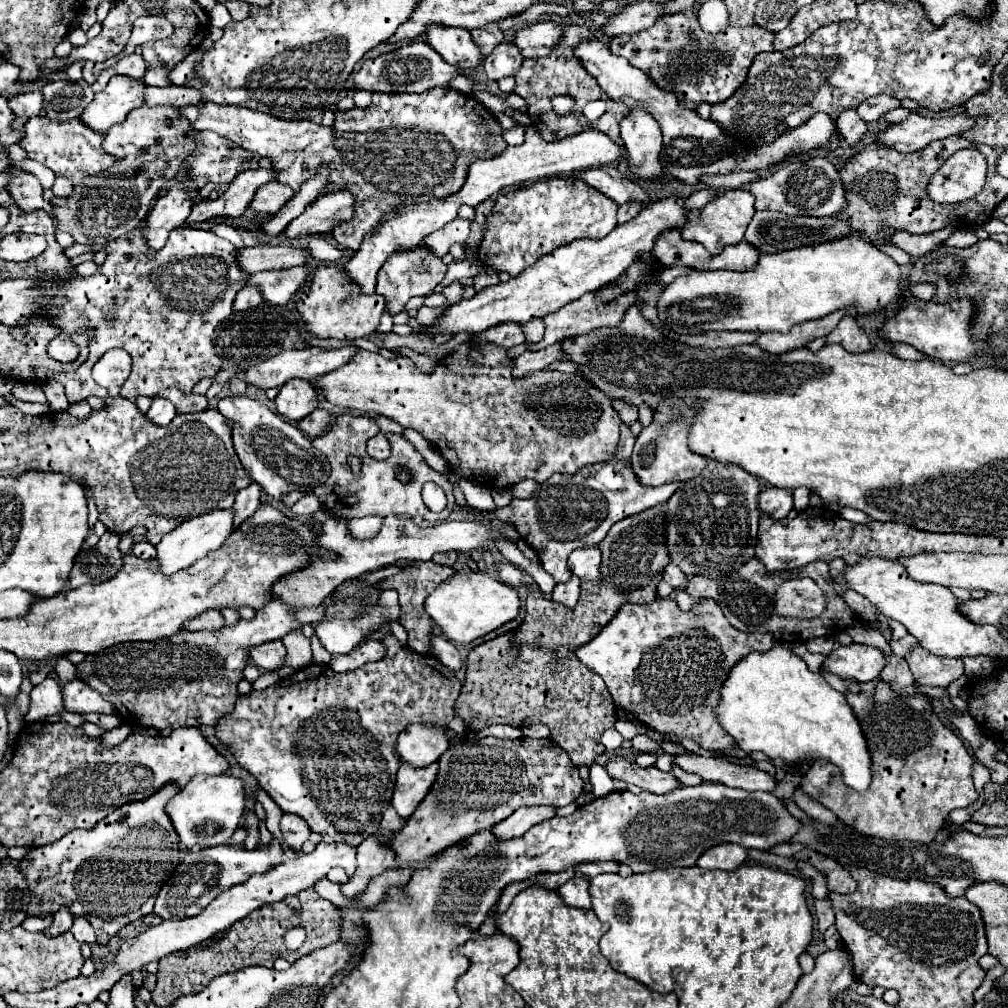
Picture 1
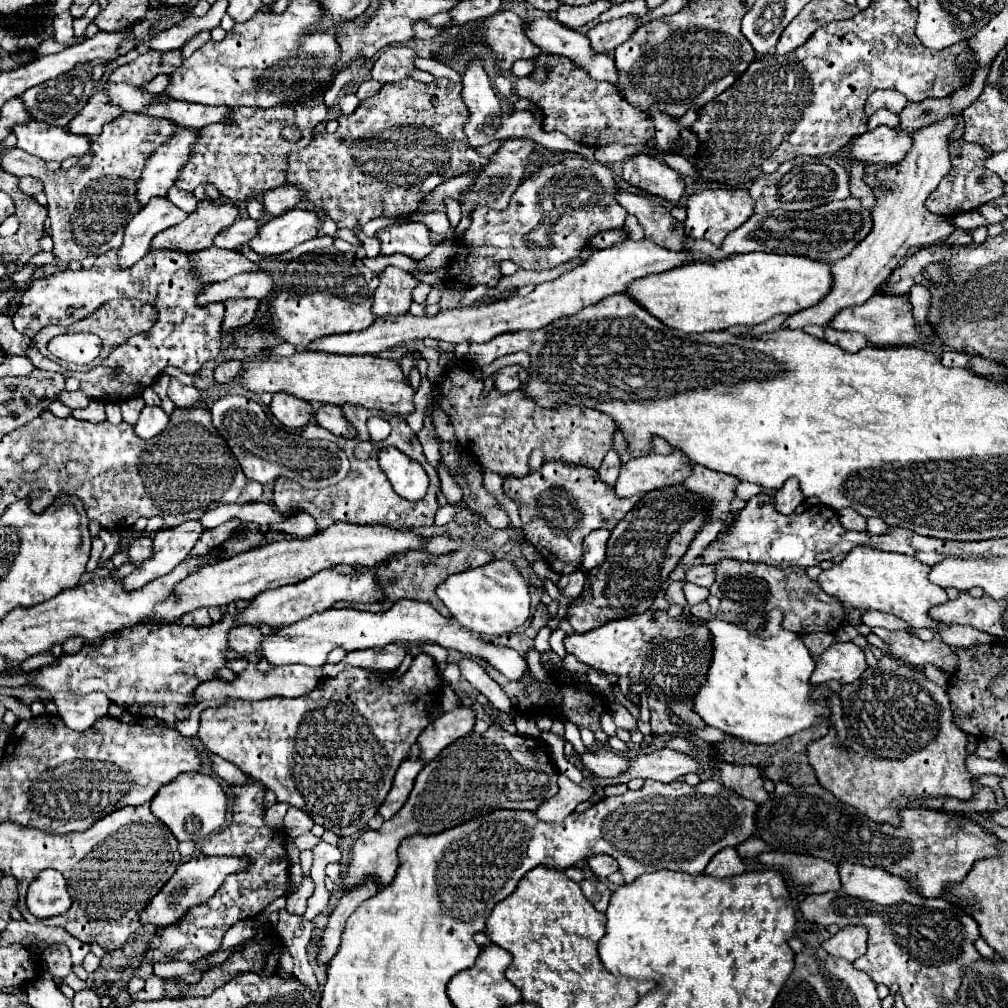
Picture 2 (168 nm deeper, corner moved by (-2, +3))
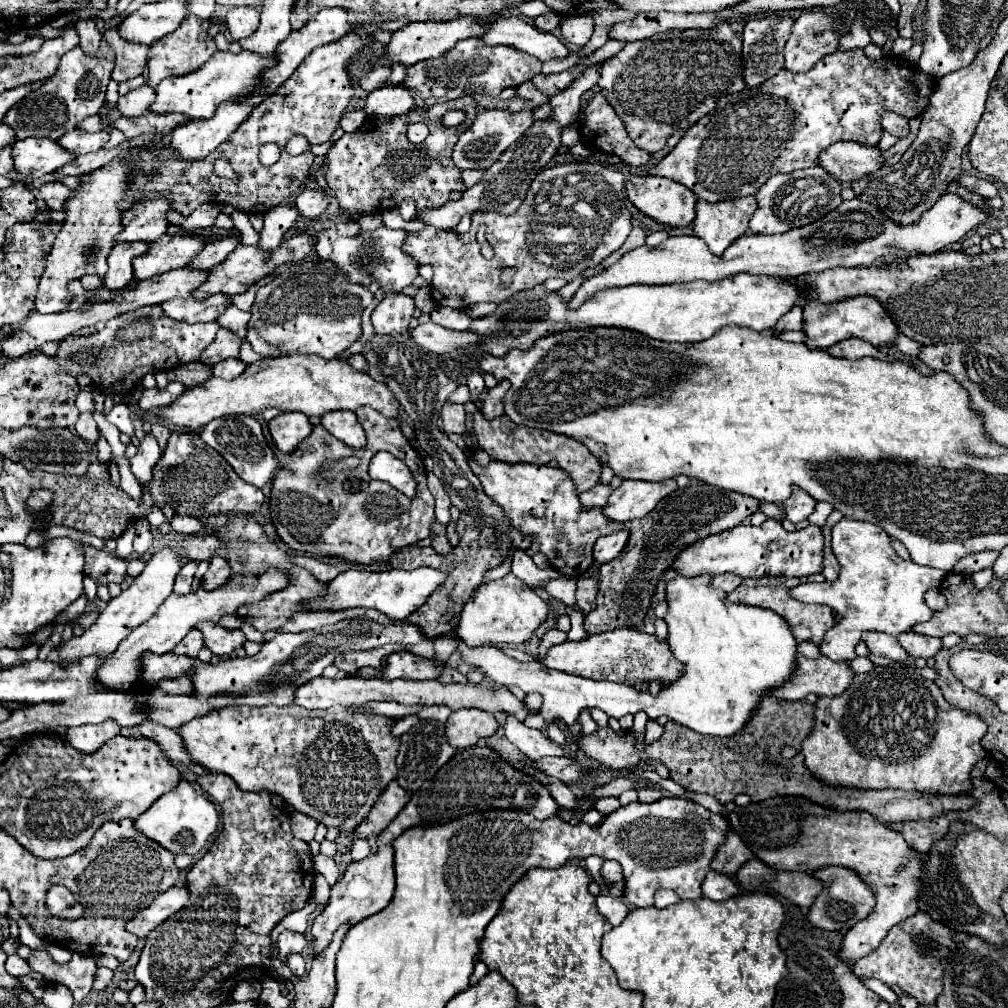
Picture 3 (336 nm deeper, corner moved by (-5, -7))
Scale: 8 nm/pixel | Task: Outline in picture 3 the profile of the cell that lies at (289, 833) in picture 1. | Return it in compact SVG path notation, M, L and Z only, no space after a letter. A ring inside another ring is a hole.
M294 812L294 816L292 816L292 832L294 832L296 838L300 838L304 842L310 842L314 838L314 834L316 834L316 826L318 826L318 822L314 818L304 816L300 812Z

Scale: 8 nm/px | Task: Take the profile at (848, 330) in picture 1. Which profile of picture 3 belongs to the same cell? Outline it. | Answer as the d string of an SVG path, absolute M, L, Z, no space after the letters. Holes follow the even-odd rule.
M848 338L848 340L842 340L834 346L828 348L828 354L830 356L836 356L836 358L848 358L848 360L858 360L858 358L864 358L864 356L878 356L878 348L872 346L870 342L866 340L860 340L860 338Z

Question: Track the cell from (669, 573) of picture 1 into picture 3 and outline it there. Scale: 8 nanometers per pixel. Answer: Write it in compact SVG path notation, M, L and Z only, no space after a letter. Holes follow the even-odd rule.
M734 574L716 576L716 578L714 578L714 586L720 588L720 590L724 590L724 592L732 592L740 582L742 582L742 578L738 578L738 576L734 576Z

